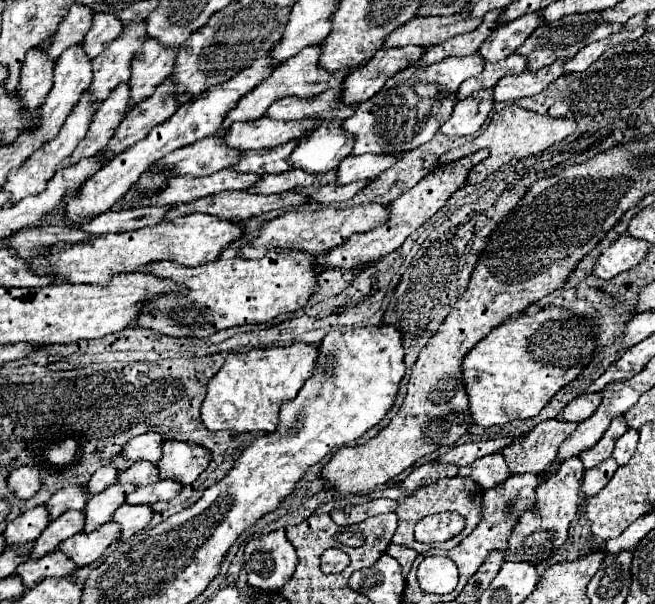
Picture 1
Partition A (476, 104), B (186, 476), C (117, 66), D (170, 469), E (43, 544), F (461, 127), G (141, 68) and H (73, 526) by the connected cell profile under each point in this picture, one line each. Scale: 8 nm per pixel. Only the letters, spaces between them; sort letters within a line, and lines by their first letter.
A F
B D
C
E H
G

